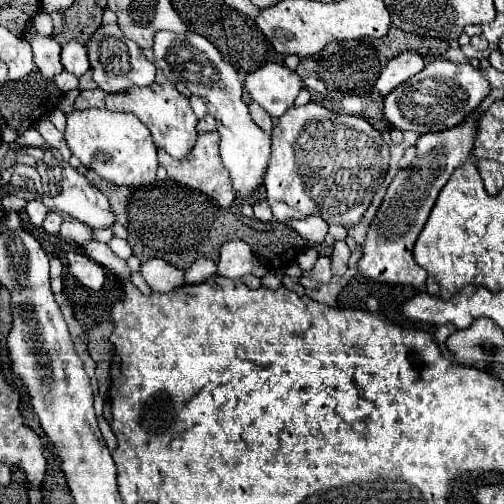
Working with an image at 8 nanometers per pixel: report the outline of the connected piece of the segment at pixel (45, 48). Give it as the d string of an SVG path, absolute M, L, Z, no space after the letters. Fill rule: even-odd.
M31 33L29 43L33 47L33 61L35 61L37 69L41 71L41 75L55 77L63 71L61 61L59 61L61 45L53 37L43 37L39 33Z

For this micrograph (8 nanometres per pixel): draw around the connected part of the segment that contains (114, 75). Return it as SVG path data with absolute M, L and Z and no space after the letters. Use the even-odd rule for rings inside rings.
M101 25L87 41L87 55L93 71L95 83L109 93L119 93L125 91L133 85L137 87L147 87L155 81L155 65L145 59L141 49L127 39L117 25Z

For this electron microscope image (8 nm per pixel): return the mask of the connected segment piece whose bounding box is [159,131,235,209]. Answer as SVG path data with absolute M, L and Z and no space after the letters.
M217 131L199 133L195 149L185 159L173 159L165 151L159 151L159 163L167 169L169 179L173 179L173 181L177 181L185 187L207 193L209 197L213 197L225 209L233 203L235 197L233 197L233 191L231 191L231 179L229 179L229 175L227 175L227 171L225 171L225 167L221 165L221 159L219 159L219 133Z

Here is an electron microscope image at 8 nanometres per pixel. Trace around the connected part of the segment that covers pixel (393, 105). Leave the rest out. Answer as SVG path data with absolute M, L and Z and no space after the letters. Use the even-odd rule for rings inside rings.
M431 61L427 67L411 77L407 83L401 83L391 95L385 95L385 117L387 121L405 131L431 133L445 131L465 121L489 95L491 85L483 73L469 63L451 63L451 61Z

